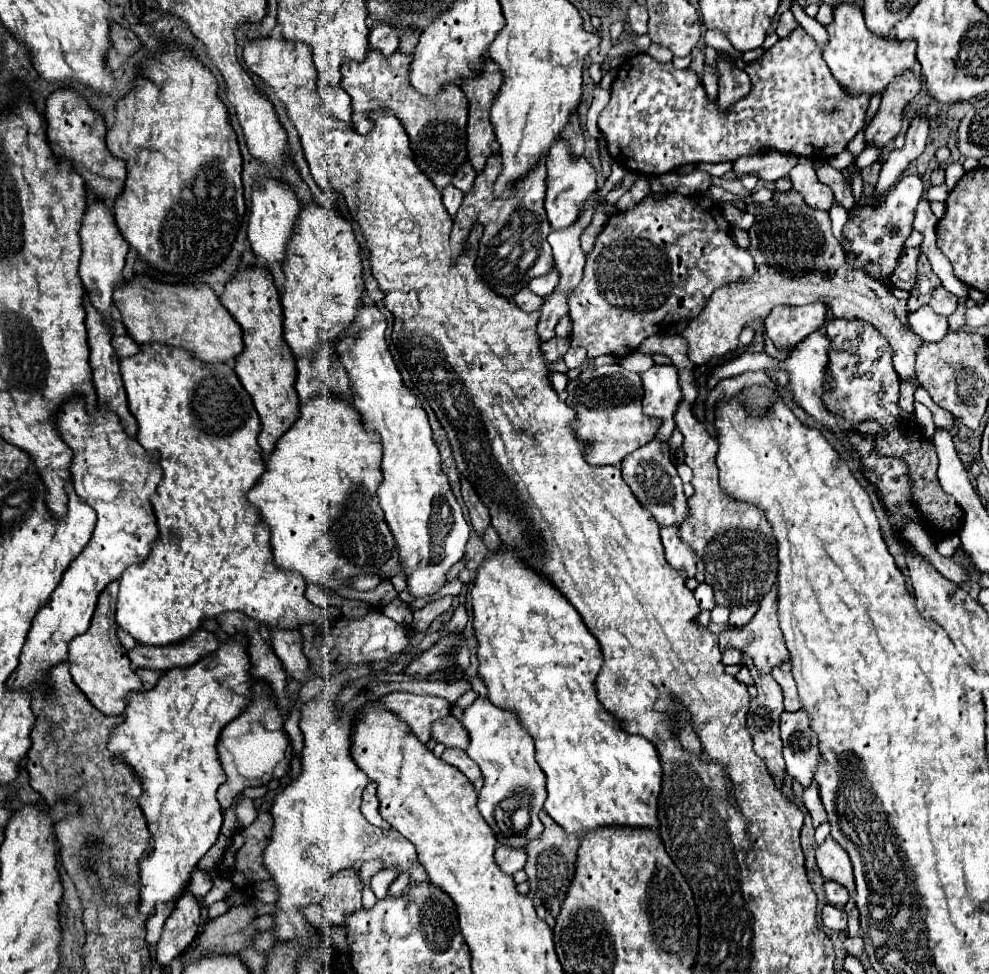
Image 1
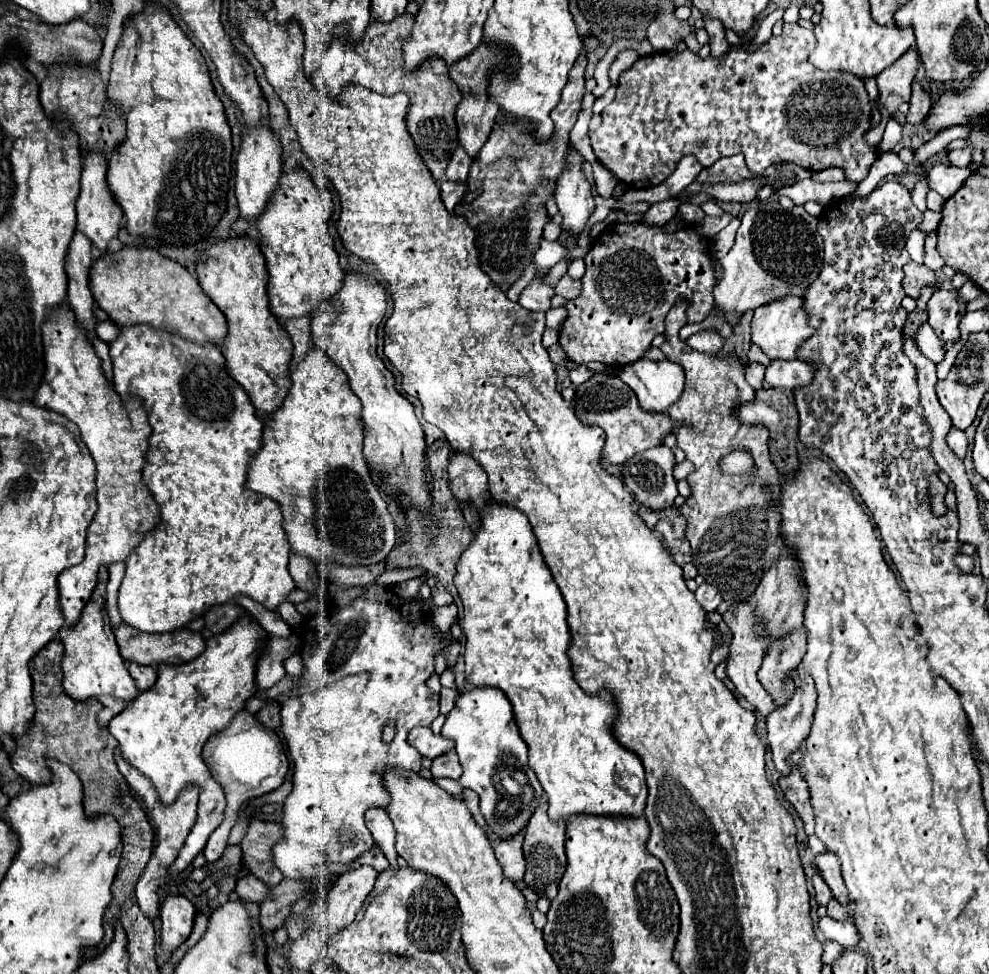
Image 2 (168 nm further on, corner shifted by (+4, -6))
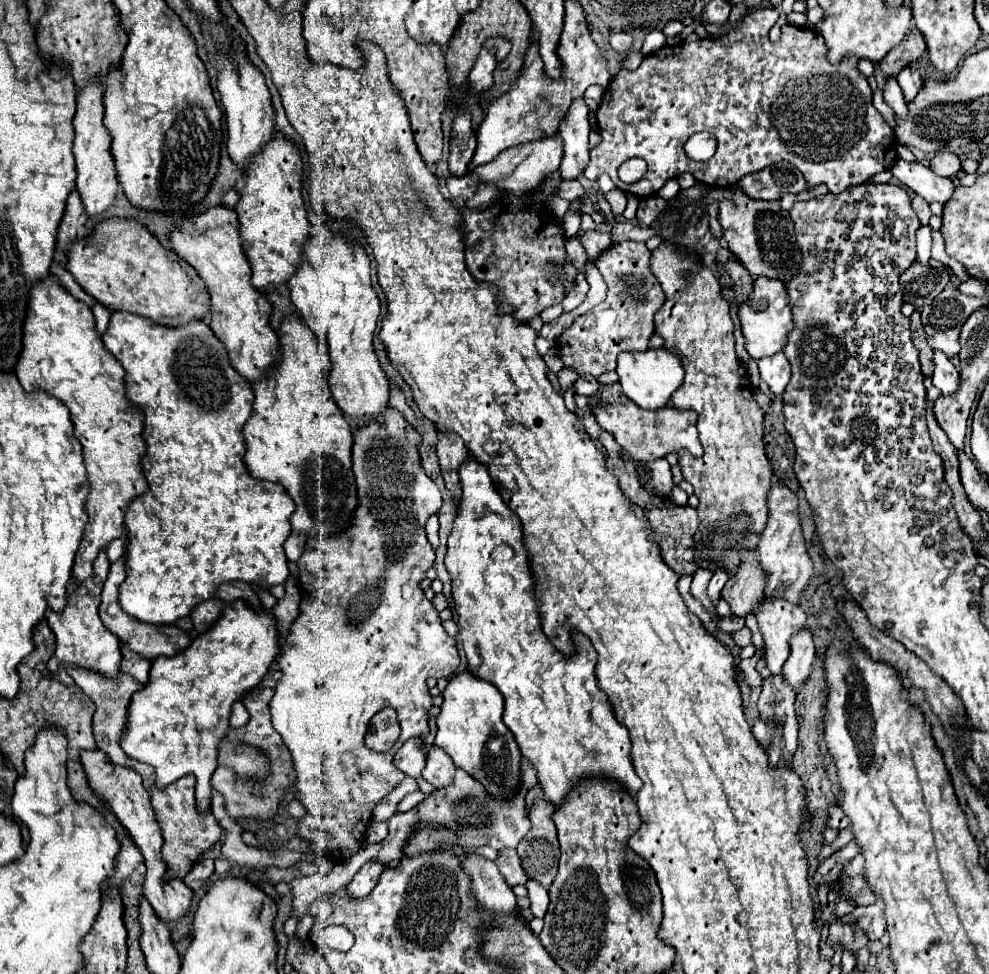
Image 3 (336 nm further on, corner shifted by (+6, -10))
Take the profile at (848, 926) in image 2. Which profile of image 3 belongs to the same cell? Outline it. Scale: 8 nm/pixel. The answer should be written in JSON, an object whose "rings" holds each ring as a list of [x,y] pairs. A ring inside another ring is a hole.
{"rings":[[[875,901],[867,907],[855,907],[855,911],[841,917],[841,923],[857,923],[857,927],[867,935],[869,941],[879,941],[885,933],[883,903]]]}

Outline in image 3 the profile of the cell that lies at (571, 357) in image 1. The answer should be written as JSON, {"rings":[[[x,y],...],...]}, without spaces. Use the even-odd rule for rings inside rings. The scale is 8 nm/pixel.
{"rings":[[[579,375],[579,379],[575,381],[575,393],[577,395],[593,395],[601,389],[597,377],[593,375]]]}

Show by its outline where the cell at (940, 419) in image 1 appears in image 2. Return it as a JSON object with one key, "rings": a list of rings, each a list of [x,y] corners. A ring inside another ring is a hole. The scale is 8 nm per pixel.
{"rings":[[[951,427],[949,435],[947,435],[947,443],[951,447],[951,451],[955,451],[955,455],[963,461],[965,459],[965,453],[967,453],[967,437],[963,431]]]}

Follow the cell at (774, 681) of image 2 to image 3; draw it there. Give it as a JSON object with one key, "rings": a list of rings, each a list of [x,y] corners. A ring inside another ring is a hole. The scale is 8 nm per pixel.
{"rings":[[[767,599],[763,605],[755,611],[761,635],[763,635],[763,661],[767,669],[777,675],[781,673],[783,663],[789,657],[789,639],[797,633],[807,629],[805,623],[805,613],[801,607],[789,603],[789,601],[779,601],[779,599]]]}

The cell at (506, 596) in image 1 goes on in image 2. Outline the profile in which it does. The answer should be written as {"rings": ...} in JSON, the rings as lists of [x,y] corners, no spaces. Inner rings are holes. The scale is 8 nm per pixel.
{"rings":[[[489,497],[479,511],[475,537],[459,557],[455,571],[453,583],[465,607],[461,629],[467,639],[467,683],[471,687],[497,687],[511,701],[515,723],[529,747],[529,767],[549,797],[549,817],[567,819],[577,813],[641,815],[647,799],[643,765],[613,735],[613,723],[619,715],[613,695],[609,691],[589,695],[573,679],[571,661],[567,659],[567,643],[571,641],[571,635],[567,635],[567,607],[543,561],[527,515],[509,503],[497,503]]]}

